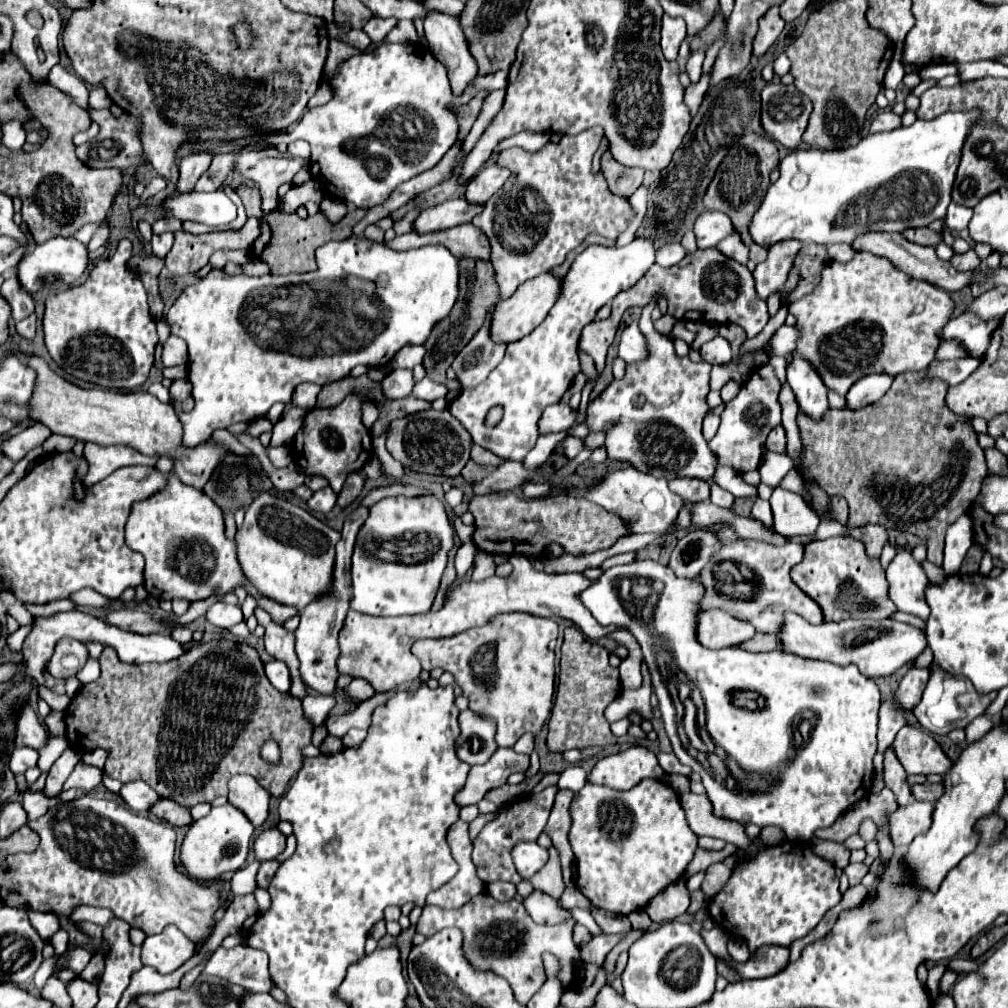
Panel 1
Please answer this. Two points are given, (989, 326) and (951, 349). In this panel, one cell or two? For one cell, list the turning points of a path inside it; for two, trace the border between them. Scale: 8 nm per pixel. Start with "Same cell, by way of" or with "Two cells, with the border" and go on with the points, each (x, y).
Two cells, with the border (942, 340), (952, 338), (962, 339), (963, 343), (968, 347), (970, 356)

